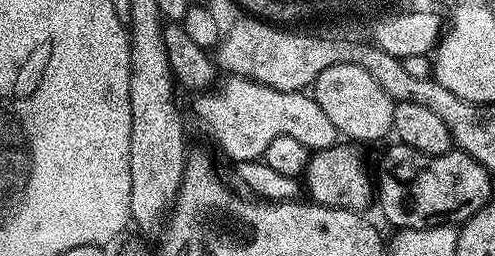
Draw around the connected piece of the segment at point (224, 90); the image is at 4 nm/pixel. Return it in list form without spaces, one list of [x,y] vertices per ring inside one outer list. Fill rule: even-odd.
[[[242,76],[224,77],[225,81],[202,91],[193,104],[193,112],[211,143],[229,159],[261,160],[267,146],[280,136],[290,136],[303,142],[313,152],[338,143],[339,133],[335,122],[323,114],[323,106],[305,92],[284,92],[263,86]]]

